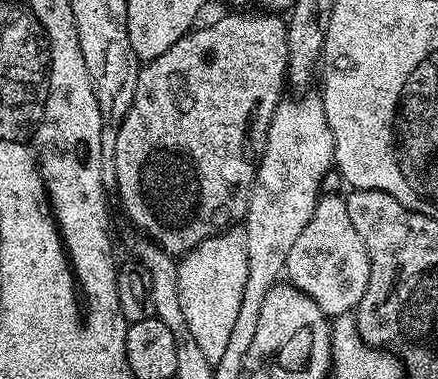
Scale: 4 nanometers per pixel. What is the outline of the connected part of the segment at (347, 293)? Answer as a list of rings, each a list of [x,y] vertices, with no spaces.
[[[321,196],[314,207],[314,215],[302,235],[290,247],[290,255],[284,264],[287,280],[305,293],[324,313],[335,319],[351,314],[359,305],[362,295],[366,295],[366,283],[370,279],[370,259],[362,235],[354,231],[354,223],[346,212],[344,197]]]

